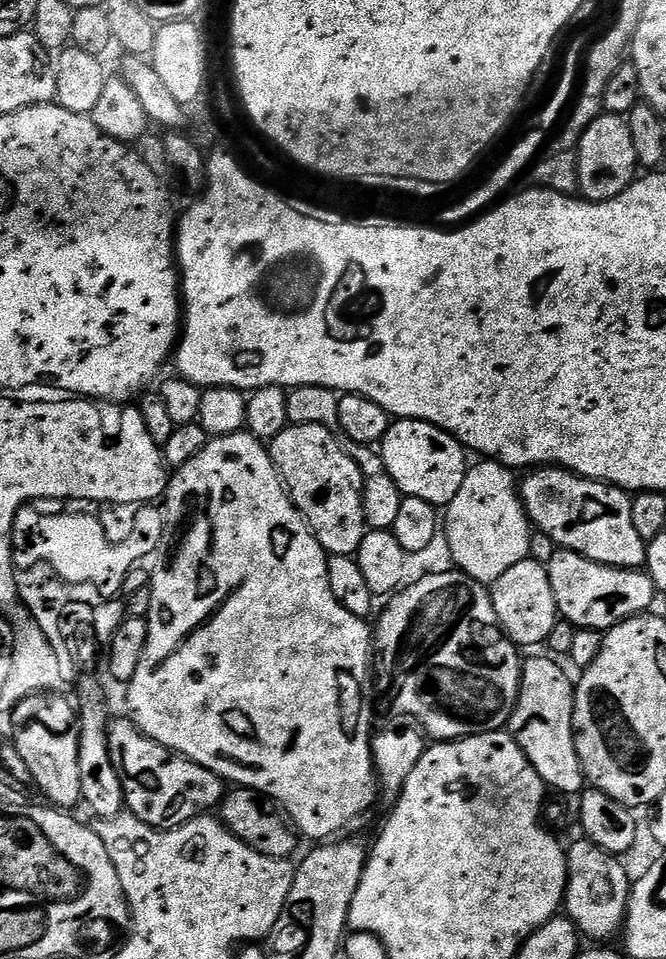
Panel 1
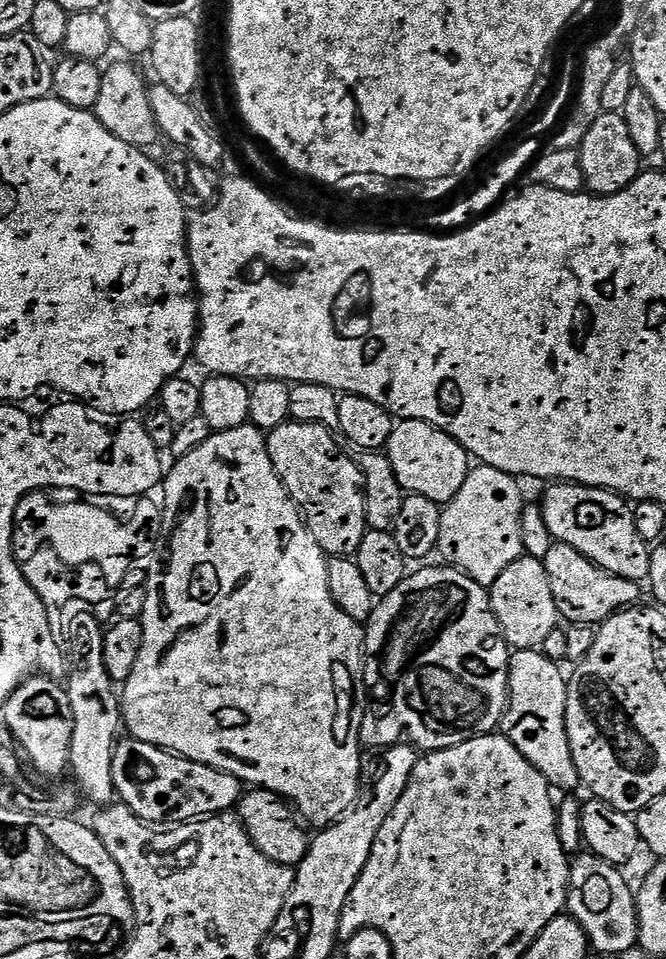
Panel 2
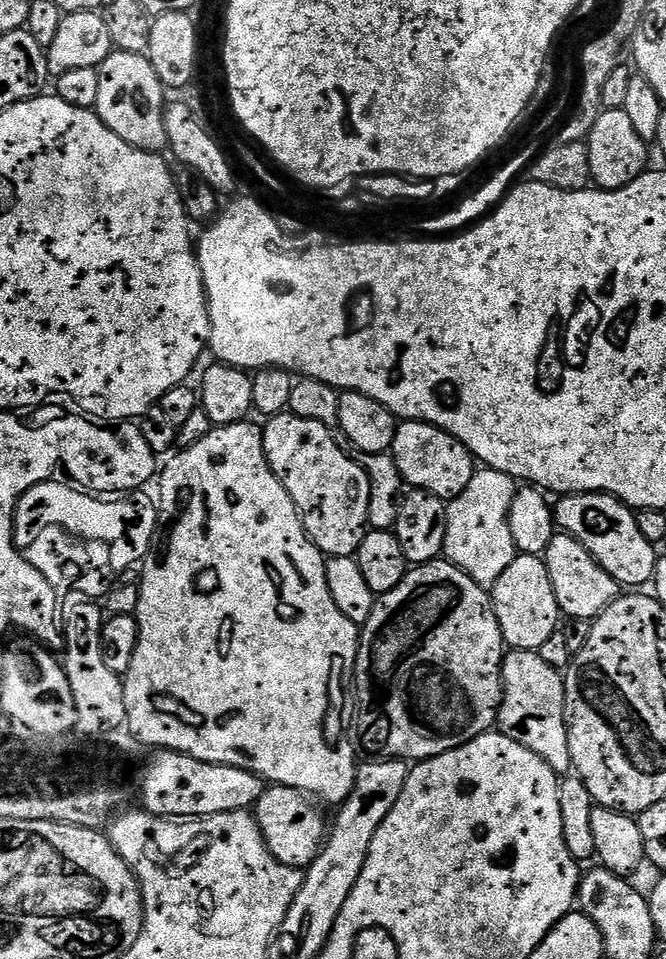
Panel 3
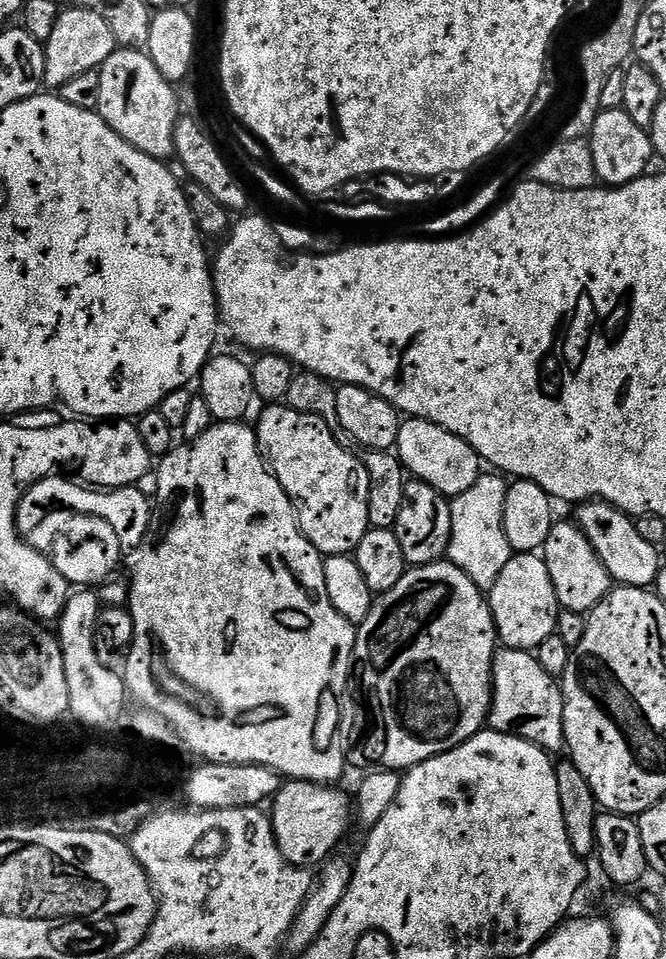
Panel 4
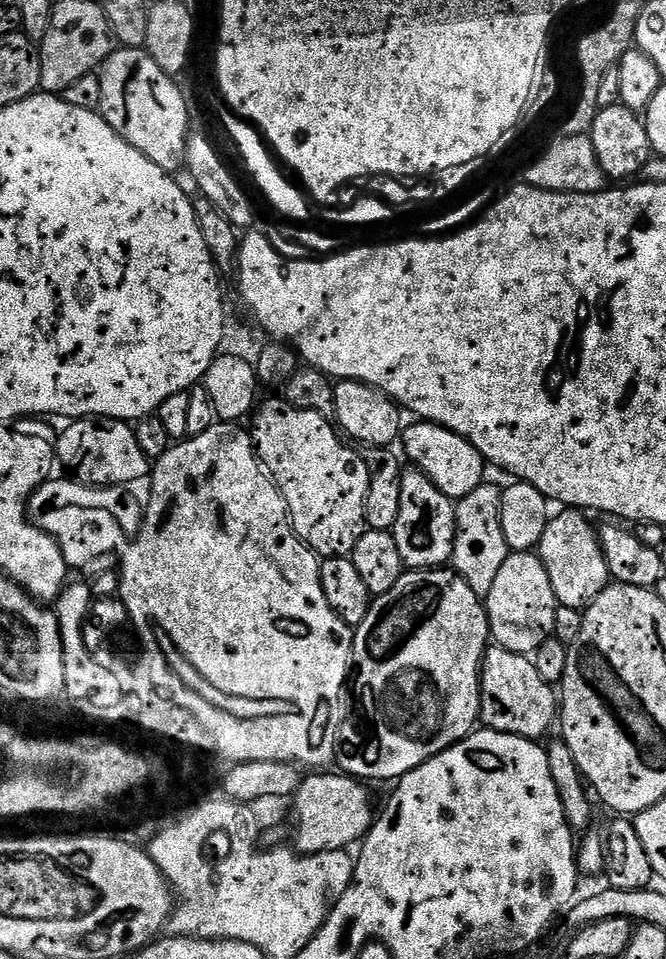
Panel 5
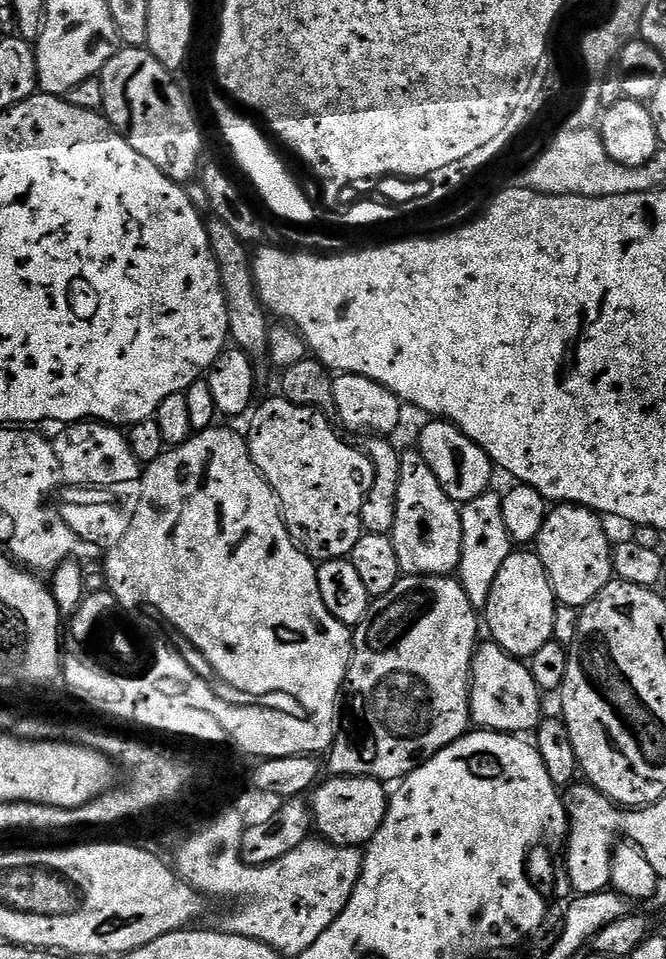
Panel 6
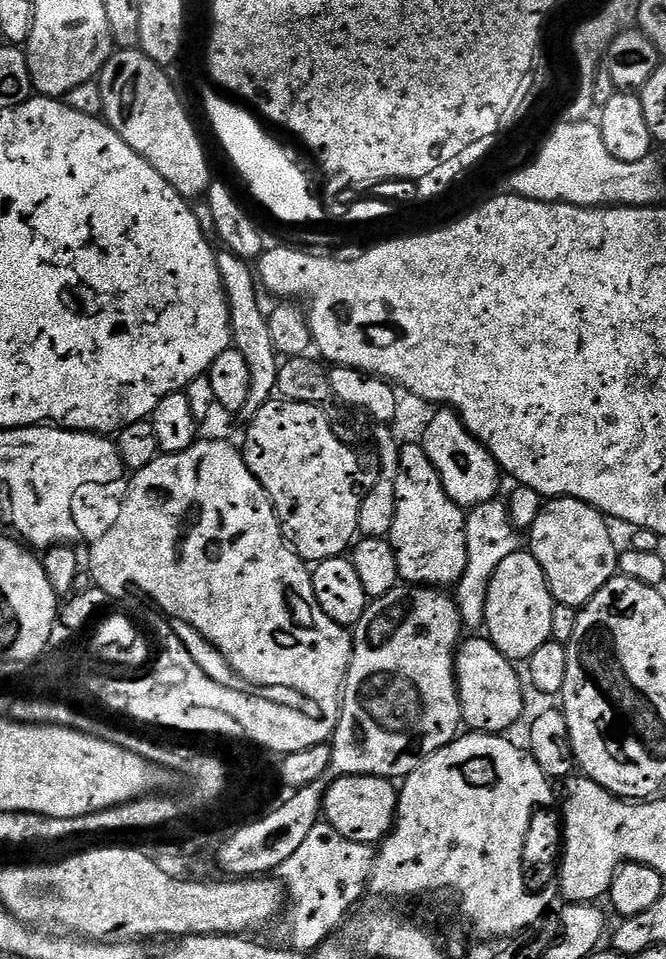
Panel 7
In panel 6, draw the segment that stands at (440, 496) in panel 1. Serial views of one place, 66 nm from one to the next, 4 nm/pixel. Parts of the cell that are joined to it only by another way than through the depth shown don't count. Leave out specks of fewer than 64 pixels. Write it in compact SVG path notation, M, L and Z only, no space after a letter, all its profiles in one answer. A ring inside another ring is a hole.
M436 418L428 423L432 424L426 425L420 432L418 451L422 458L426 458L426 466L434 470L442 490L446 490L448 497L456 501L457 505L463 506L489 491L493 487L492 472L494 473L490 457L474 441L466 438L460 428L455 428L447 420Z

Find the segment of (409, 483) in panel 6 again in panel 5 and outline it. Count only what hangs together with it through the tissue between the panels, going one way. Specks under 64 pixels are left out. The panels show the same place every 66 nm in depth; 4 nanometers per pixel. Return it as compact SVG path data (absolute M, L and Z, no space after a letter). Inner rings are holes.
M409 467L402 475L402 506L392 537L398 542L405 565L412 570L442 568L451 561L456 537L456 505L443 496L434 482L419 468Z

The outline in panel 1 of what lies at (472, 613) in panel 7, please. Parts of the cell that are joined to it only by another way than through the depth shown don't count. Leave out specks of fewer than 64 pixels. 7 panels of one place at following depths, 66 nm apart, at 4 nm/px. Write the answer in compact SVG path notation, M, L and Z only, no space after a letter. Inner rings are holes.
M484 458L479 462L469 467L462 490L447 504L442 516L442 536L448 539L448 552L456 563L453 565L474 578L474 582L490 586L510 566L529 559L534 528L517 491L517 473L494 460Z

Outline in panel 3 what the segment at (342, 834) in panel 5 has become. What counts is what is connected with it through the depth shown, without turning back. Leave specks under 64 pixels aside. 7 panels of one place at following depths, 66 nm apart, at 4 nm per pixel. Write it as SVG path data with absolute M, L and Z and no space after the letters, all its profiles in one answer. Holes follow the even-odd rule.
M281 784L265 787L262 798L258 798L254 809L256 821L266 838L270 854L274 854L282 866L307 870L324 846L326 820L324 824L323 814L311 802L313 803L297 788L287 788Z

